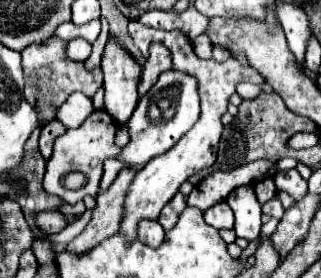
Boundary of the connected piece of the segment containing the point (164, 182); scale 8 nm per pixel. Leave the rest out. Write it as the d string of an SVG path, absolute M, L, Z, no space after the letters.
M135 20L129 22L129 36L133 38L135 46L141 50L143 56L147 56L149 44L151 42L163 42L171 54L173 54L173 68L181 70L181 72L191 72L191 76L197 76L199 80L199 96L201 96L201 116L195 122L195 126L191 128L191 132L187 132L187 136L183 136L183 140L179 140L179 144L175 144L175 148L171 148L171 152L165 152L163 156L155 156L155 160L147 162L143 170L137 172L129 194L125 198L125 212L123 212L123 222L119 232L123 232L129 238L137 236L137 222L143 218L149 220L157 220L161 208L179 192L179 186L193 174L201 172L203 168L213 166L215 158L217 158L217 144L223 132L223 124L221 124L221 116L227 112L229 106L229 98L235 92L237 82L251 82L255 84L265 83L264 78L251 66L243 66L235 60L235 58L227 58L225 62L217 62L217 60L201 60L191 46L191 40L179 32L179 30L157 30L157 28L149 28L143 26Z

